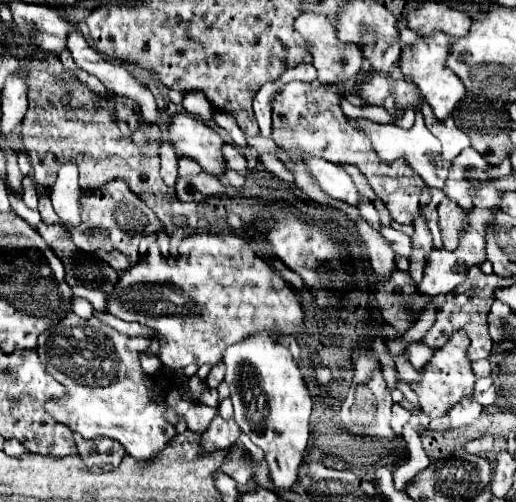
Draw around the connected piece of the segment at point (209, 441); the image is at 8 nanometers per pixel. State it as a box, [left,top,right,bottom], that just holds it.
[201,414,241,450]

